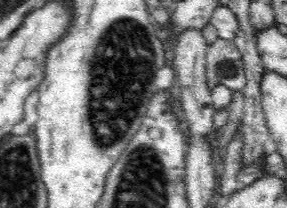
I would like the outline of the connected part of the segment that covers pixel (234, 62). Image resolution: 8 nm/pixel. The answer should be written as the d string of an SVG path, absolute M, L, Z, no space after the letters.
M218 38L207 47L204 57L209 90L215 85L225 85L242 92L246 83L245 69L241 53L232 40Z

